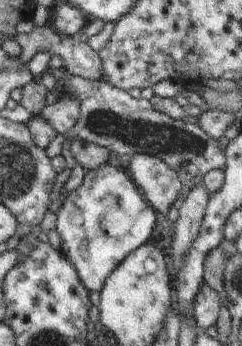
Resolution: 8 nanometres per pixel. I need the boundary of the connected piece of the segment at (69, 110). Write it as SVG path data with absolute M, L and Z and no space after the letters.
M66 92L64 97L54 105L46 105L36 117L46 119L46 123L54 127L56 135L66 134L66 131L70 131L80 117L80 101L78 97Z

